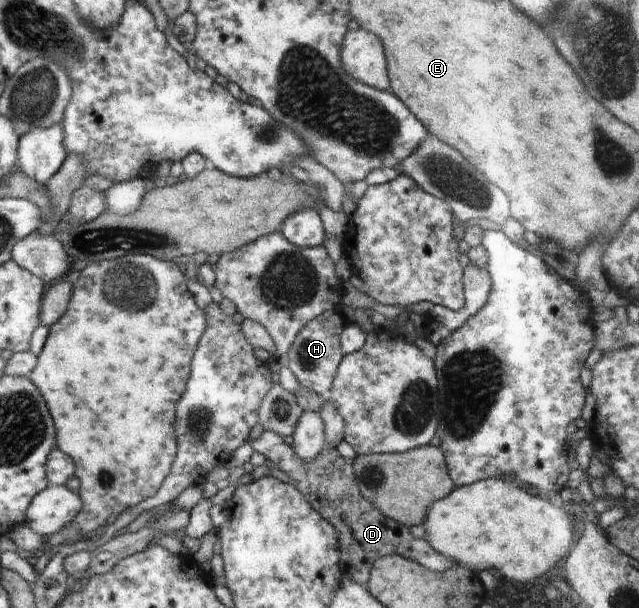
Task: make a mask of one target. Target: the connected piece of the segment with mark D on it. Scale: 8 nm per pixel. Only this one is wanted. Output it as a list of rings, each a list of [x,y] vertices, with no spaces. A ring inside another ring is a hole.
[[[265,429],[256,440],[247,443],[251,452],[261,453],[283,473],[287,473],[293,487],[340,533],[340,568],[345,578],[366,586],[375,560],[391,554],[416,561],[434,572],[442,572],[457,564],[454,560],[439,555],[427,540],[413,537],[406,525],[383,515],[369,503],[369,500],[361,495],[359,486],[357,487],[351,461],[343,458],[336,449],[324,447],[313,459],[304,460],[291,446],[285,444],[279,434]],[[330,489],[335,490],[335,497],[330,493]],[[344,498],[347,498],[346,502],[342,502]]]

